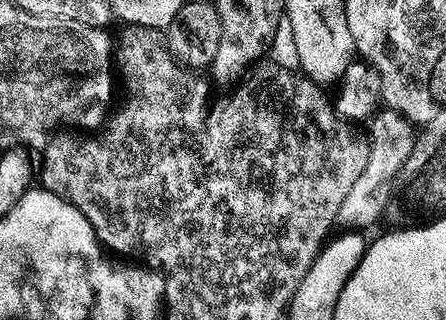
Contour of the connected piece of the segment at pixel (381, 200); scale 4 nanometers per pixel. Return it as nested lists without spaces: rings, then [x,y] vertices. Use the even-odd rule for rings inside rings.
[[[385,107],[377,111],[371,117],[372,136],[367,137],[368,157],[366,167],[362,169],[362,175],[358,177],[358,182],[354,182],[350,194],[346,194],[346,202],[342,202],[342,210],[339,219],[345,220],[345,225],[355,226],[364,230],[367,224],[372,224],[388,208],[388,203],[392,200],[392,183],[405,171],[408,159],[412,151],[418,146],[418,132],[414,129],[413,121],[410,121],[400,112],[393,108]]]

